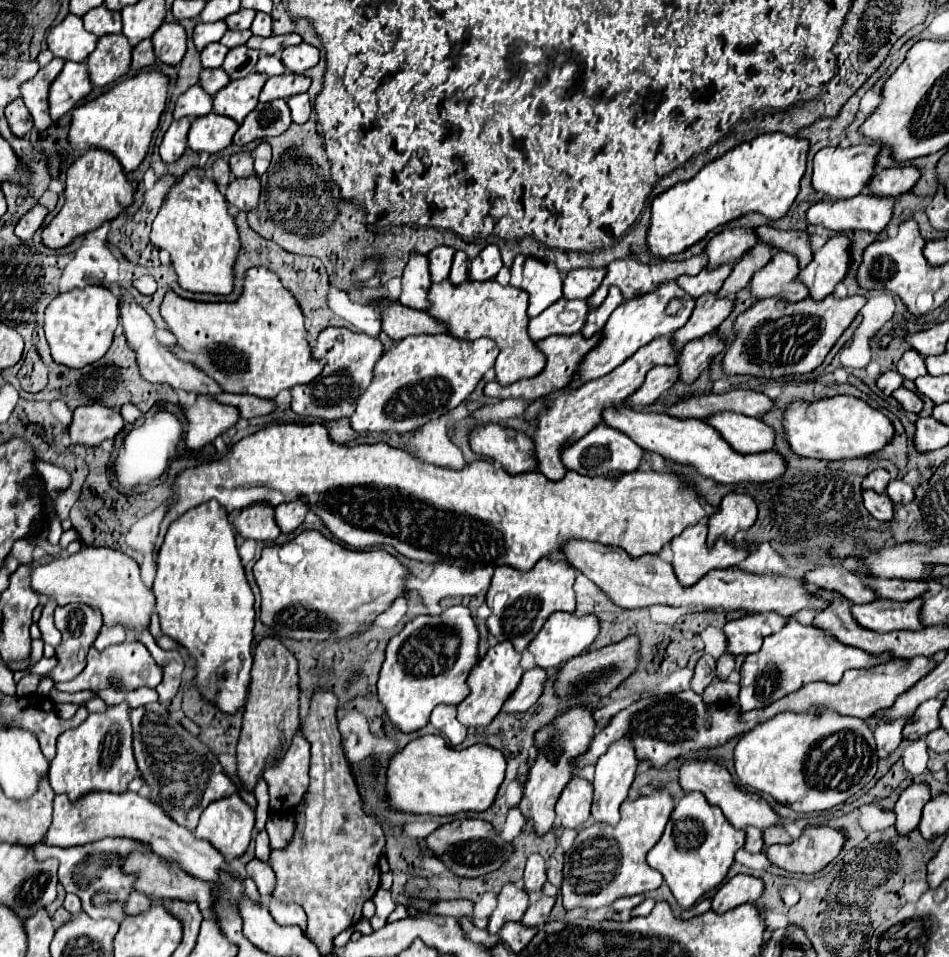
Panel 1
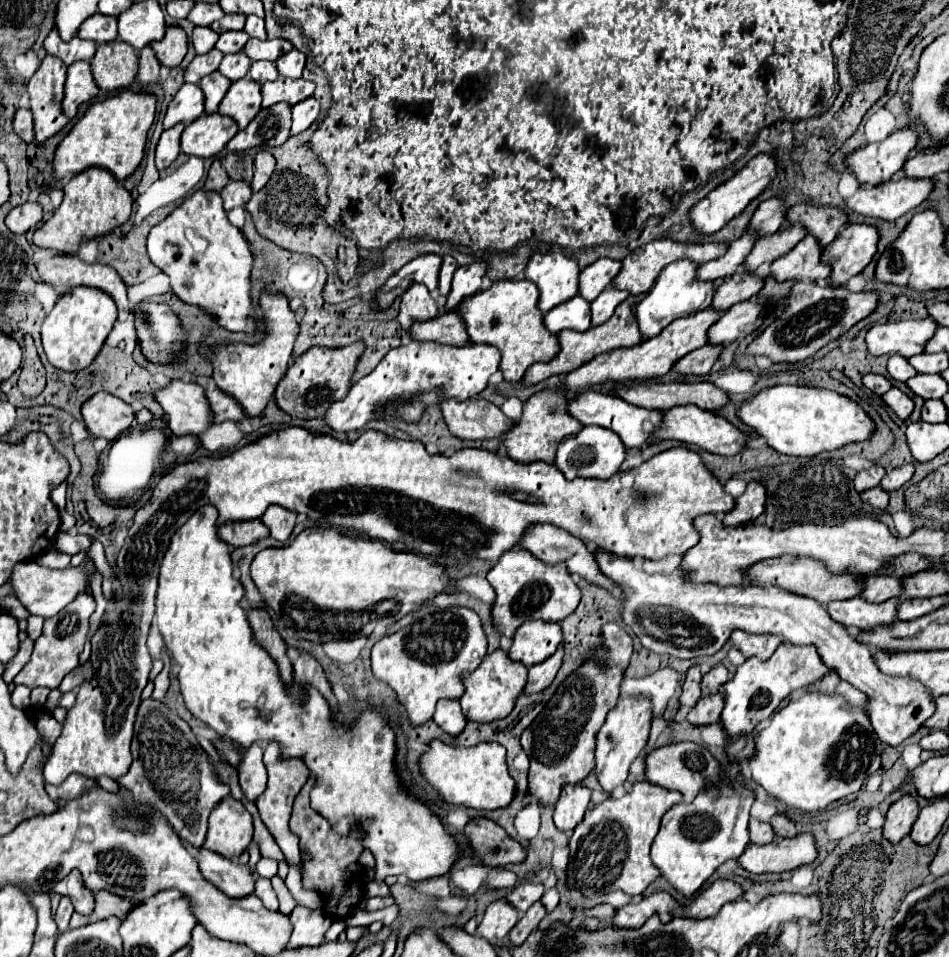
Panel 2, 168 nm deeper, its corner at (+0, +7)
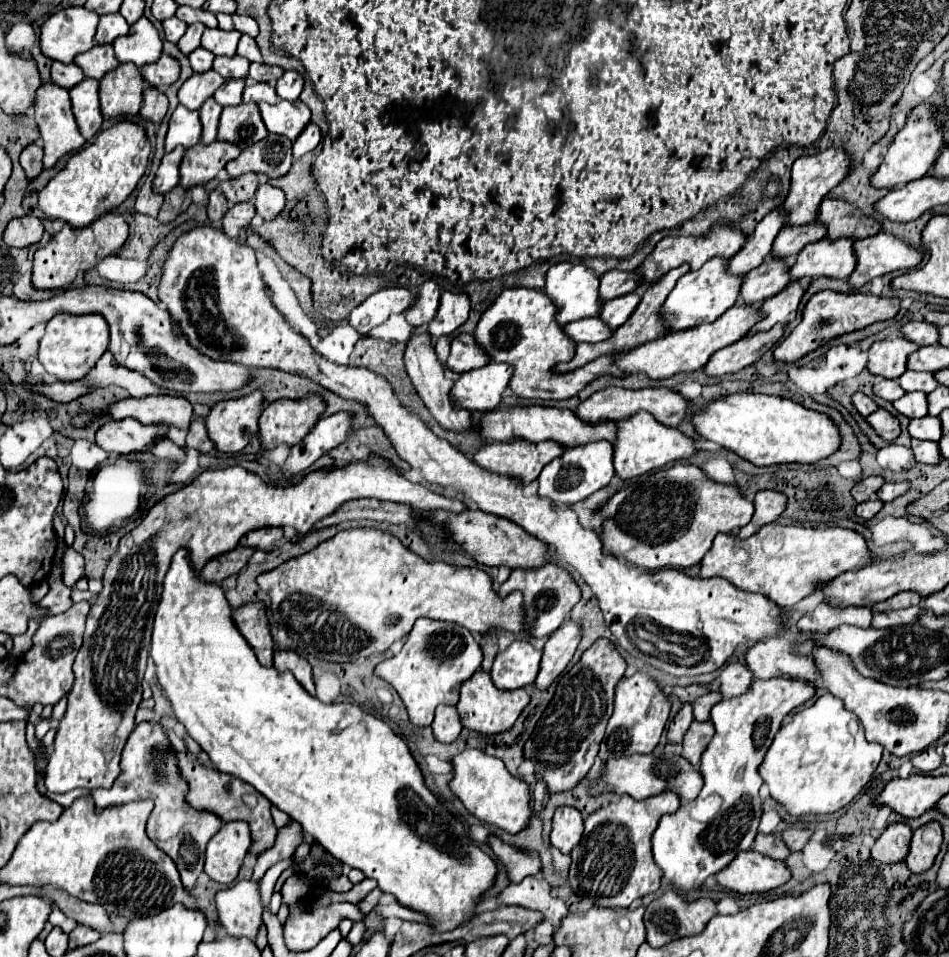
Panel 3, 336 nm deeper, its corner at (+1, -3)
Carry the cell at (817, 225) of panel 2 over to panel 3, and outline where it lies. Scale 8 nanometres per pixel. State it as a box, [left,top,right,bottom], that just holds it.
[817,199,881,239]

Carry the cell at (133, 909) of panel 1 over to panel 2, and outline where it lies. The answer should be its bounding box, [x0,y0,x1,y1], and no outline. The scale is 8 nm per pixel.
[94,891,132,919]

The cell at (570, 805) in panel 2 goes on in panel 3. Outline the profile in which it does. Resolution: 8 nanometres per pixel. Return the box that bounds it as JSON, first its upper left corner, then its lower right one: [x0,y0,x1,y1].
[551,807,583,855]

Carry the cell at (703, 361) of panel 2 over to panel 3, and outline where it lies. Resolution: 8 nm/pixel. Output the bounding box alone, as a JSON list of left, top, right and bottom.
[703,325,787,377]

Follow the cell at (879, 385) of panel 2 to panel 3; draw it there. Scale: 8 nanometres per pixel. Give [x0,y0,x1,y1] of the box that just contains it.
[851,393,877,417]

